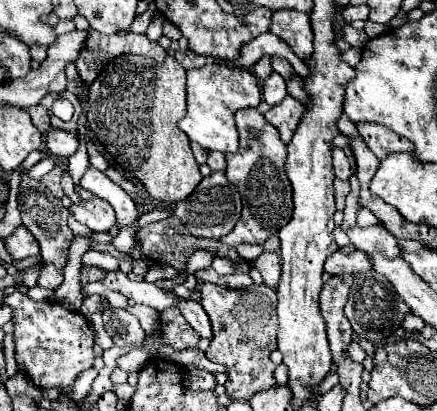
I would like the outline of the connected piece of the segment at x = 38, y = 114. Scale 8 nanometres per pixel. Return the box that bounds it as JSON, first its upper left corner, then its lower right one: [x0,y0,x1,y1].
[27,105,51,133]

